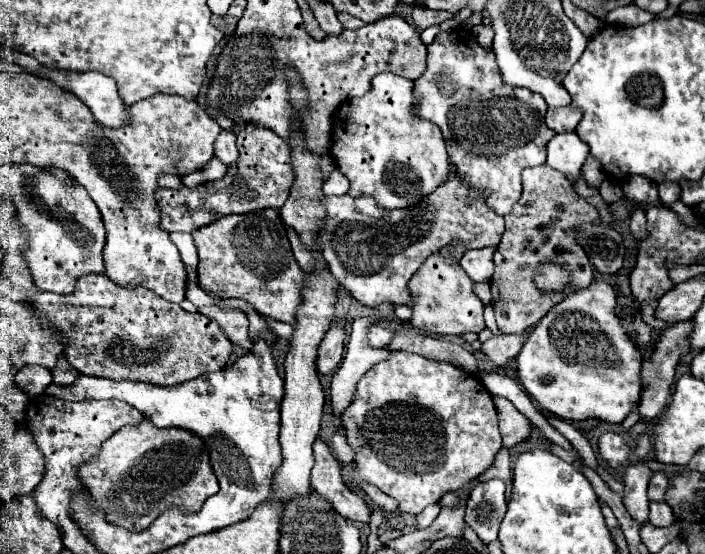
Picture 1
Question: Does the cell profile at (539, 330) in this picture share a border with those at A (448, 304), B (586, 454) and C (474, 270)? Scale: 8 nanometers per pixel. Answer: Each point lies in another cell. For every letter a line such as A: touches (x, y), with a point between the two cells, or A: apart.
A: apart
B: touches (556, 415)
C: apart

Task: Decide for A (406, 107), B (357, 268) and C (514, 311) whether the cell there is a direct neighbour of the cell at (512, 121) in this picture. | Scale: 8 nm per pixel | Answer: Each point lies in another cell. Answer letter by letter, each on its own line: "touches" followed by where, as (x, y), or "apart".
A: touches (432, 122)
B: touches (478, 195)
C: touches (521, 186)

